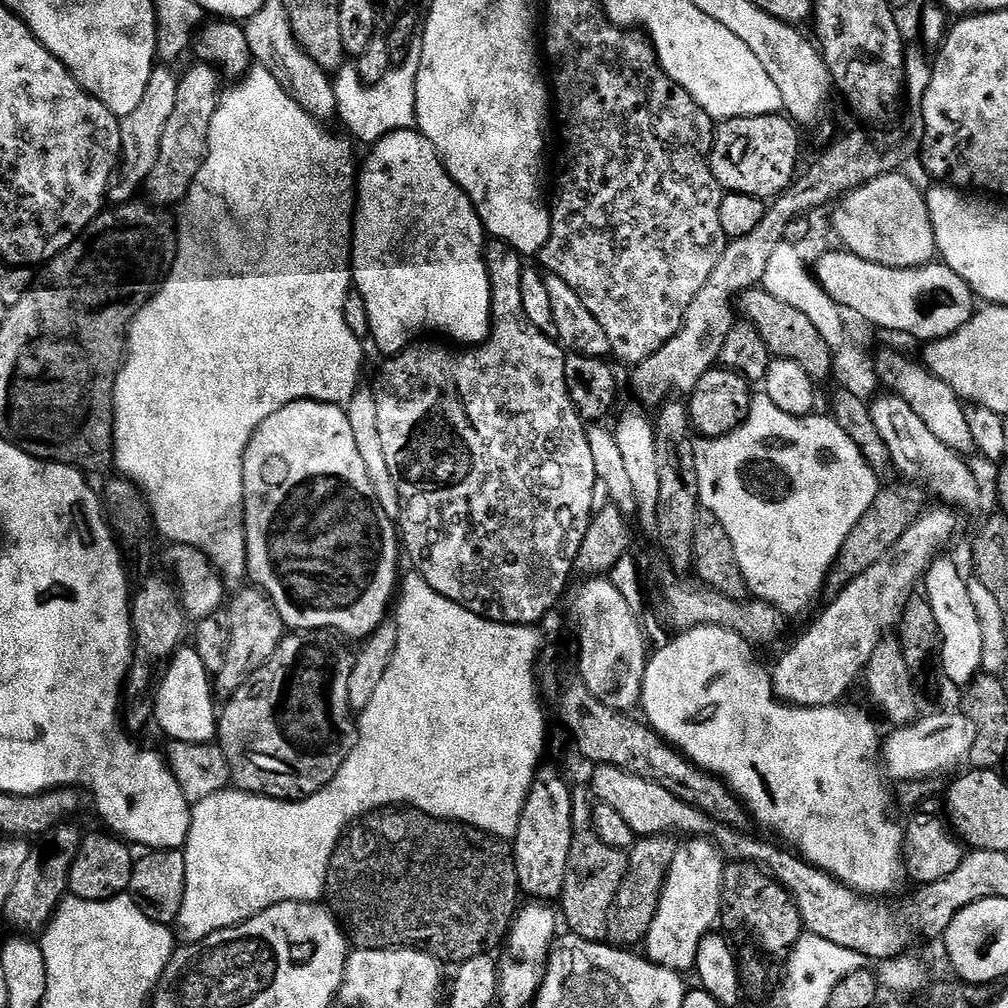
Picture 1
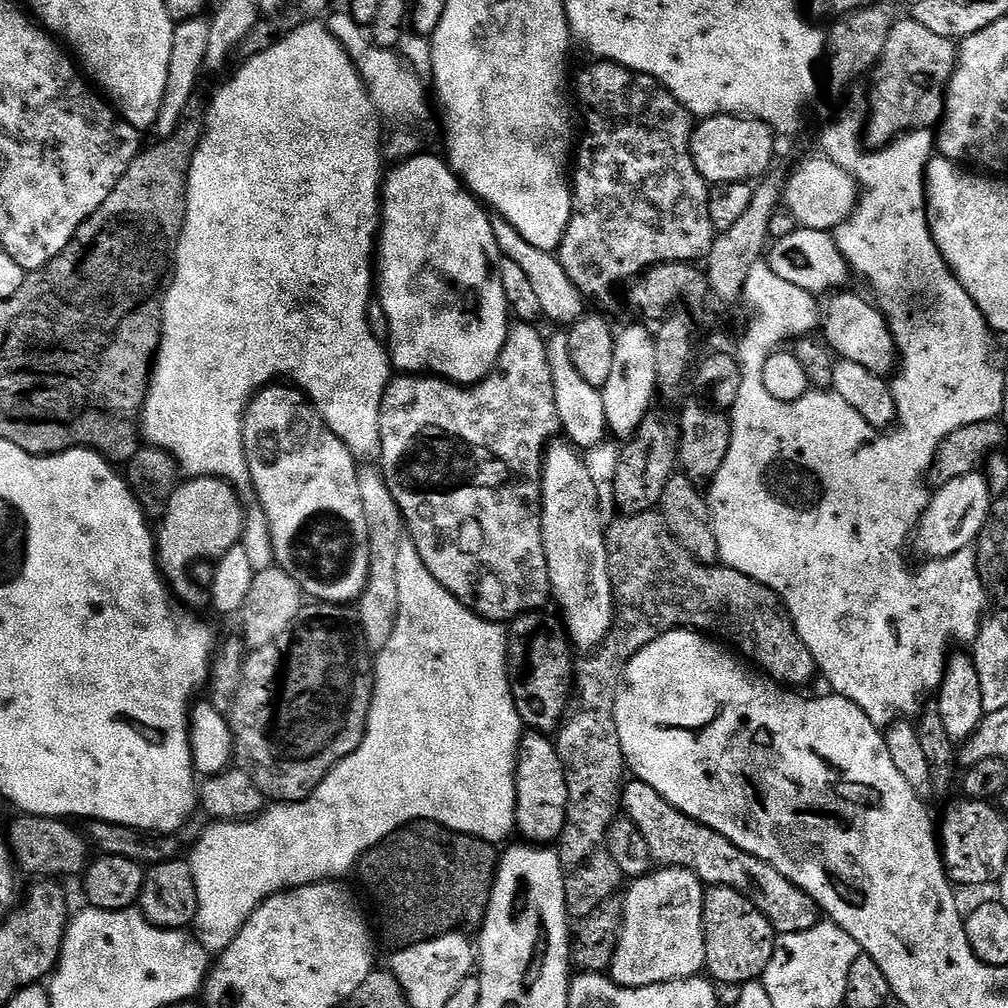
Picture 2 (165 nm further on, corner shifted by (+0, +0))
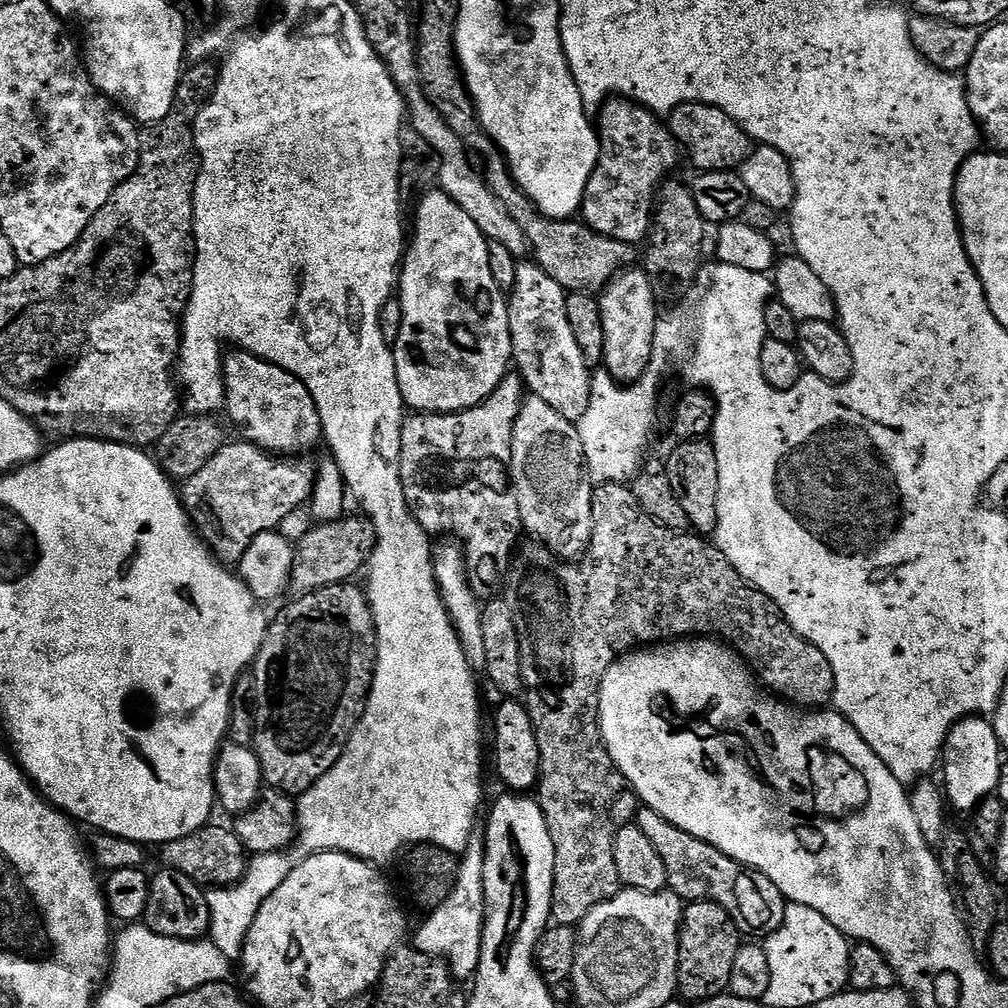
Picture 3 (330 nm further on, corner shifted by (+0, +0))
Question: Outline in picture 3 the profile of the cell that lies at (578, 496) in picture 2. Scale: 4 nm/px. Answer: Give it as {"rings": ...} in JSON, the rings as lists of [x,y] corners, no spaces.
{"rings":[[[534,395],[525,399],[518,422],[514,422],[510,479],[512,491],[516,493],[520,523],[523,531],[532,535],[529,537],[569,562],[588,551],[594,530],[594,483],[588,475],[579,430],[573,421],[562,418],[554,406],[546,406],[542,398]]]}

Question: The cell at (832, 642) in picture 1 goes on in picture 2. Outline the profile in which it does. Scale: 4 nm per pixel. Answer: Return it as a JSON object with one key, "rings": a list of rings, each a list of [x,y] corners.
{"rings":[[[980,470],[962,474],[962,478],[954,478],[950,482],[939,485],[931,493],[928,509],[924,512],[924,517],[914,533],[914,548],[916,544],[917,550],[928,560],[945,560],[948,556],[959,556],[961,552],[971,549],[980,536],[986,518],[992,512],[993,499],[987,475]]]}

